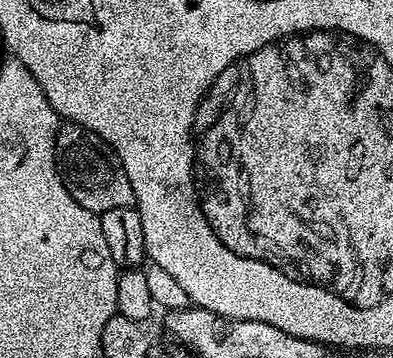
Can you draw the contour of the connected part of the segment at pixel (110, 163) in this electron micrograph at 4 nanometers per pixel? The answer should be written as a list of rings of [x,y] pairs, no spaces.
[[[74,123],[64,124],[55,140],[55,156],[69,195],[73,195],[73,199],[77,199],[77,203],[90,213],[100,215],[113,208],[135,205],[133,183],[129,183],[129,175],[125,175],[121,159],[117,159],[115,152],[93,131]]]

